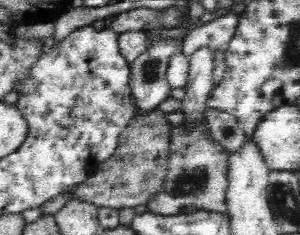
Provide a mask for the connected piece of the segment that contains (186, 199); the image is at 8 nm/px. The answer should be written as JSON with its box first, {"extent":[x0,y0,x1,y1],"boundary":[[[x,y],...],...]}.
{"extent":[146,126,228,216],"boundary":[[[179,126],[173,127],[171,158],[167,168],[165,188],[147,202],[146,212],[161,216],[189,214],[199,210],[226,211],[228,159],[216,141],[205,137],[202,128],[186,134]]]}

